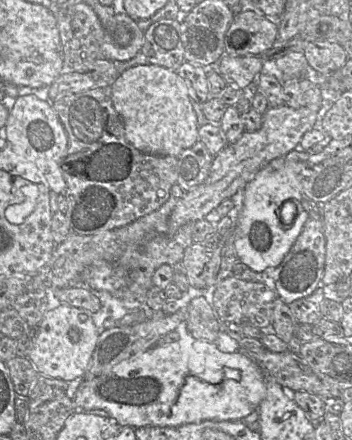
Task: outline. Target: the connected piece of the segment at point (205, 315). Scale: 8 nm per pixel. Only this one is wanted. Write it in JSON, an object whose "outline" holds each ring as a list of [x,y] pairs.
{"outline":[[[209,295],[196,297],[189,302],[185,321],[194,338],[213,342],[222,352],[234,353],[242,349],[237,341],[223,330],[223,322],[215,314]]]}

